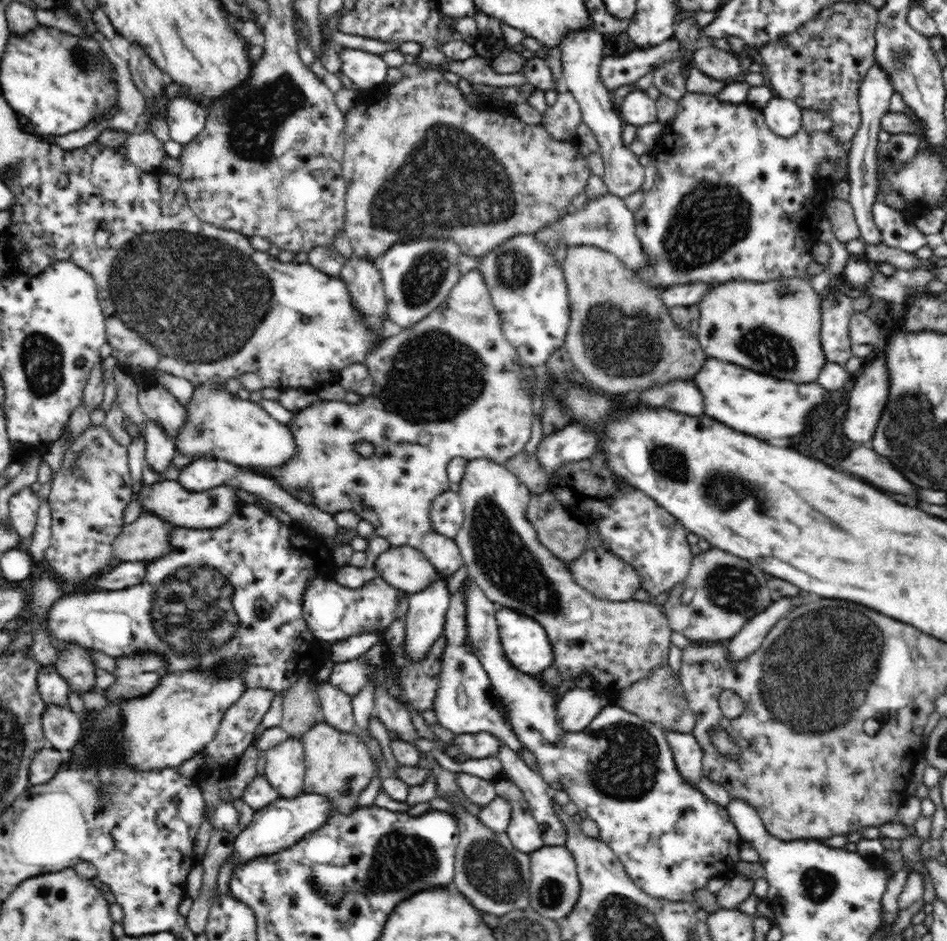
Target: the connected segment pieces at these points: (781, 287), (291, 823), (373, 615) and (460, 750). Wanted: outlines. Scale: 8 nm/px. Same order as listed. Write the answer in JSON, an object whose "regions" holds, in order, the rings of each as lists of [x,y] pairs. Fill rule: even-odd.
{"regions":[[[[802,278],[717,283],[697,302],[700,319],[696,339],[707,358],[742,364],[744,368],[754,368],[756,372],[766,372],[768,376],[786,376],[786,380],[808,380],[804,383],[811,383],[817,380],[819,370],[827,363],[819,339],[819,296],[812,289],[811,280]]],[[[302,792],[290,799],[280,797],[268,806],[255,811],[249,825],[236,833],[234,850],[230,856],[232,869],[234,870],[240,863],[247,863],[254,857],[280,852],[292,846],[294,840],[300,840],[309,832],[318,830],[331,817],[330,808],[332,808],[332,803],[328,795]]],[[[379,575],[364,584],[362,588],[346,588],[335,580],[326,580],[322,577],[313,577],[306,585],[301,596],[303,617],[307,630],[311,632],[318,642],[326,641],[330,644],[358,633],[376,632],[378,629],[387,628],[397,618],[394,609],[398,598],[404,594],[402,590],[390,587],[386,580]]],[[[489,732],[462,734],[454,736],[454,744],[441,745],[442,752],[454,760],[478,760],[496,756],[502,746],[502,741]]]]}

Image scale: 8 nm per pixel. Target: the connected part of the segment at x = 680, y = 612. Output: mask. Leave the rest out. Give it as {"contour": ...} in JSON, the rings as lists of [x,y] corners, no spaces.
{"contour":[[[710,548],[693,556],[688,576],[669,590],[663,611],[671,629],[685,635],[692,644],[724,643],[772,602],[768,580],[760,568],[740,556]]]}

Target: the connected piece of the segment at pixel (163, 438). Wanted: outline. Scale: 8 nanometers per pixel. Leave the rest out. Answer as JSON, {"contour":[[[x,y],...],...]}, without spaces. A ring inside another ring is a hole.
{"contour":[[[146,419],[144,427],[146,427],[145,462],[155,473],[164,473],[177,454],[175,442],[172,442],[167,433],[152,420]]]}

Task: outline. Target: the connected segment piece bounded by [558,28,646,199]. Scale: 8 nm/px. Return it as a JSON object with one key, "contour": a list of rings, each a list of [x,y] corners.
{"contour":[[[578,28],[566,32],[558,44],[560,60],[562,61],[562,76],[566,80],[569,91],[578,101],[582,111],[582,120],[594,133],[600,145],[600,154],[604,163],[603,182],[611,194],[624,199],[634,194],[644,184],[645,167],[640,165],[639,157],[632,154],[628,146],[623,144],[621,136],[624,120],[614,110],[610,92],[601,80],[601,63],[605,58],[603,53],[605,35],[592,29]]]}

